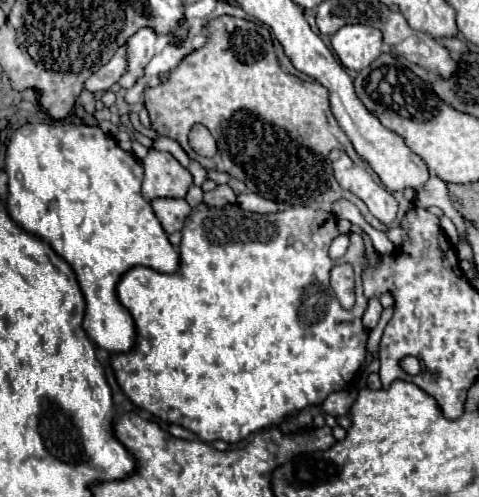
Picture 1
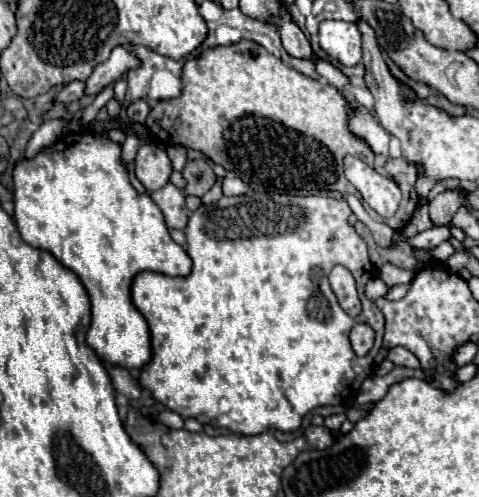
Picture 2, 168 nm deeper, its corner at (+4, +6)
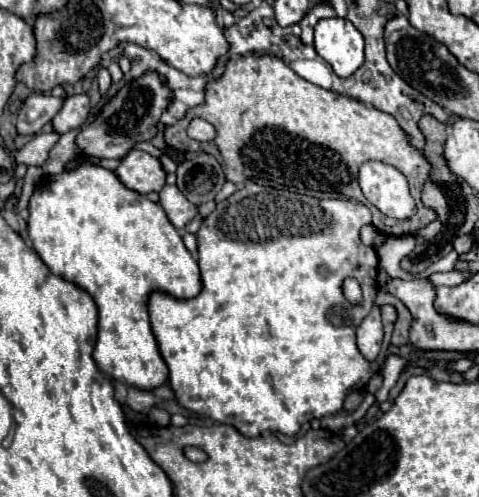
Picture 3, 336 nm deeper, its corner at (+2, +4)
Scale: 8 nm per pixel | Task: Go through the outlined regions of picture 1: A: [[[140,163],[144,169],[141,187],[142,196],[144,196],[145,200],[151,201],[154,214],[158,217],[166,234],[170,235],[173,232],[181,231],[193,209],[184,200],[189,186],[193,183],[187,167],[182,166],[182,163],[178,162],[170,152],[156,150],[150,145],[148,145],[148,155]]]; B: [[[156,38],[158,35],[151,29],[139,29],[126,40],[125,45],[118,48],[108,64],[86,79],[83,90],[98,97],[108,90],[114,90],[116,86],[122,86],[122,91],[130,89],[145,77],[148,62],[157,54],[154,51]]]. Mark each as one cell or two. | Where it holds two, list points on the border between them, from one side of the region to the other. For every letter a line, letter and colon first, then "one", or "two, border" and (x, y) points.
A: two, border (183, 198), (166, 196), (156, 197), (151, 201)
B: two, border (125, 45), (126, 67), (117, 80), (117, 85)

